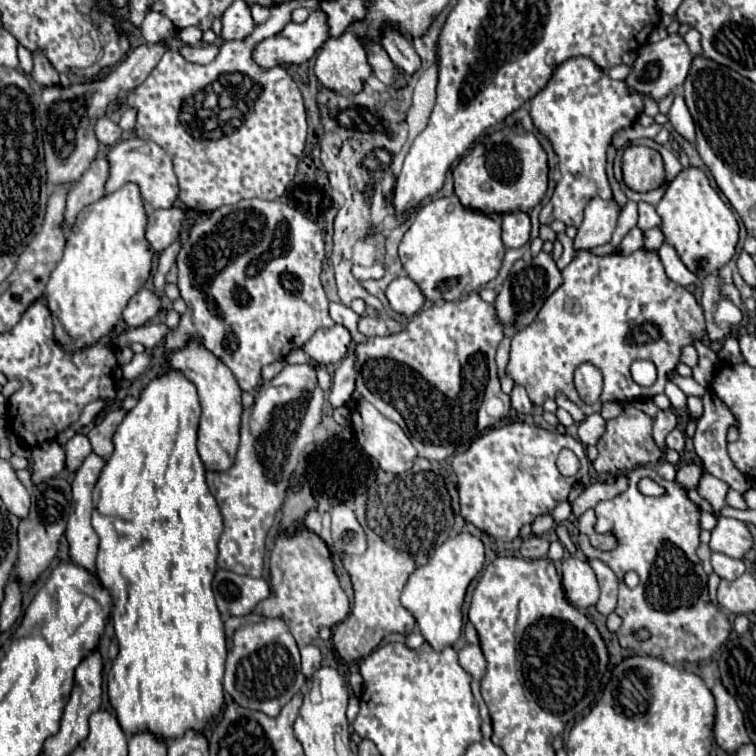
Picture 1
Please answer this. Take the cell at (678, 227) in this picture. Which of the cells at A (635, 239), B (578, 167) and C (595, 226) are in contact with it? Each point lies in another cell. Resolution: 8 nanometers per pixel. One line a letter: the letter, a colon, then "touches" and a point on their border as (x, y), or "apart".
A: apart
B: apart
C: apart

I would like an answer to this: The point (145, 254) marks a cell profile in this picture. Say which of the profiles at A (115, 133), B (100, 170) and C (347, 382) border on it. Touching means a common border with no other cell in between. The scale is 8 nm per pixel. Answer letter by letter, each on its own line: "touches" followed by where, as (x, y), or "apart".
A: apart
B: touches (82, 208)
C: apart

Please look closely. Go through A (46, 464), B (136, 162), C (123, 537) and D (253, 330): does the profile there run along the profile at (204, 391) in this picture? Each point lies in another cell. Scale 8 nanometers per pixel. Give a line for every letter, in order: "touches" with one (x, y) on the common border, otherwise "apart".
A: apart
B: apart
C: touches (200, 412)
D: touches (211, 354)

